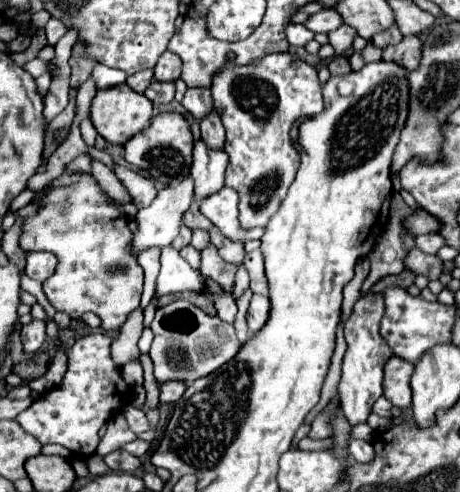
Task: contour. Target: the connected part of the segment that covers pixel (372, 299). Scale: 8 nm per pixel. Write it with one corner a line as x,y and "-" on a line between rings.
369,292
367,296
361,296
357,300
349,322
345,324
347,352
343,356
341,382
339,382
337,390
339,390
339,400
341,400
341,412
351,426
365,424
369,414
373,412
373,404
383,394
383,388
381,388
383,366
393,356
391,348
379,336
379,320
381,320
383,312
385,312
385,304
381,300
381,294

